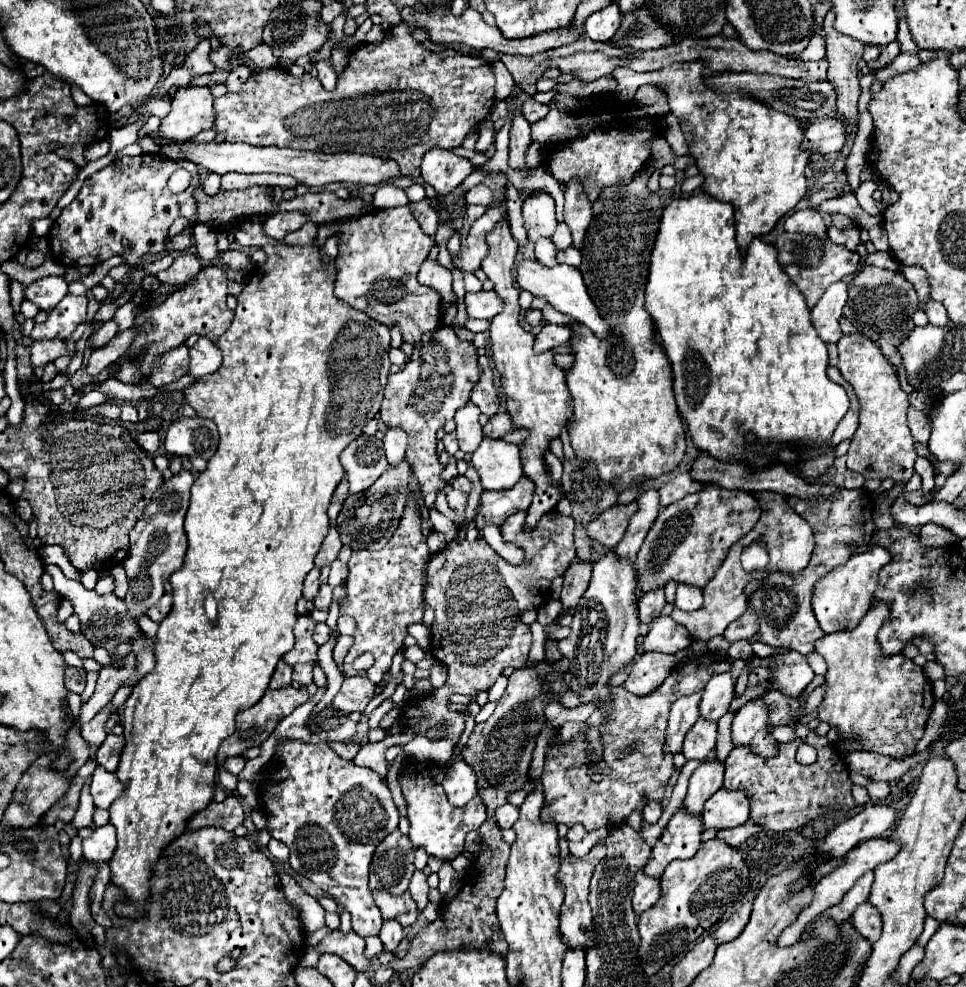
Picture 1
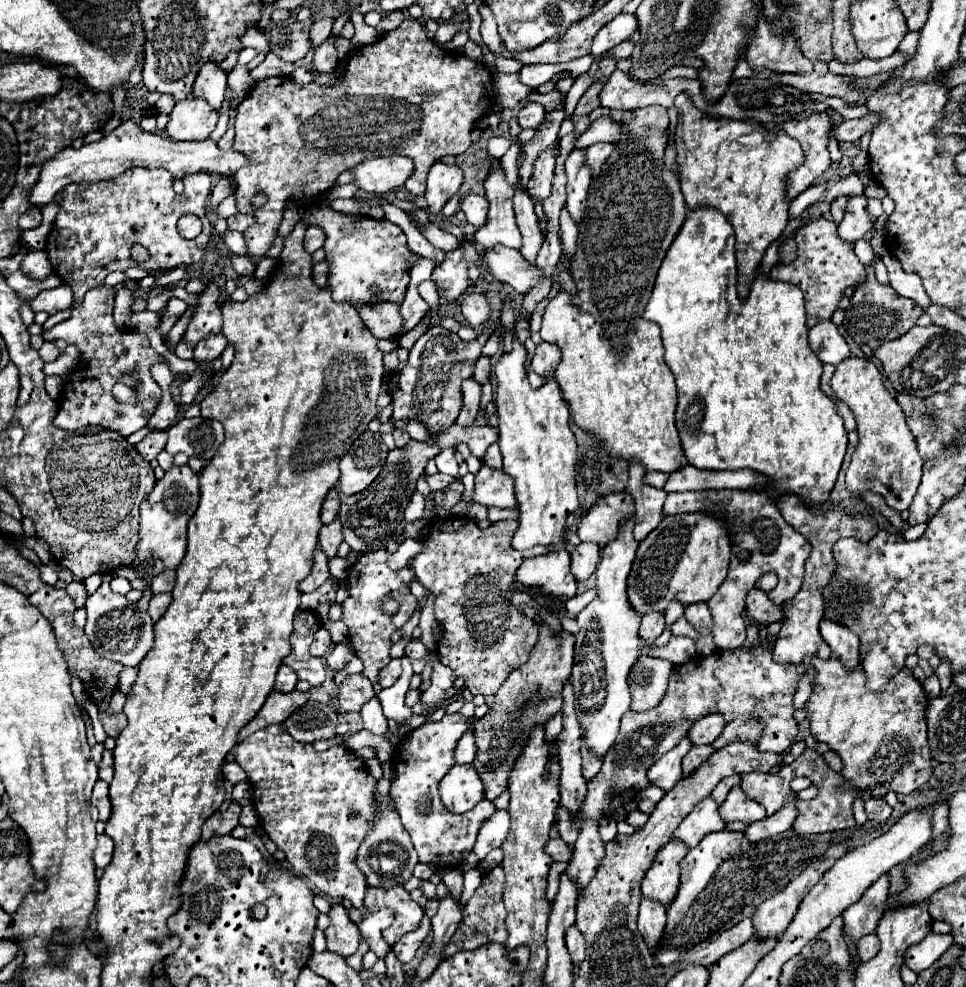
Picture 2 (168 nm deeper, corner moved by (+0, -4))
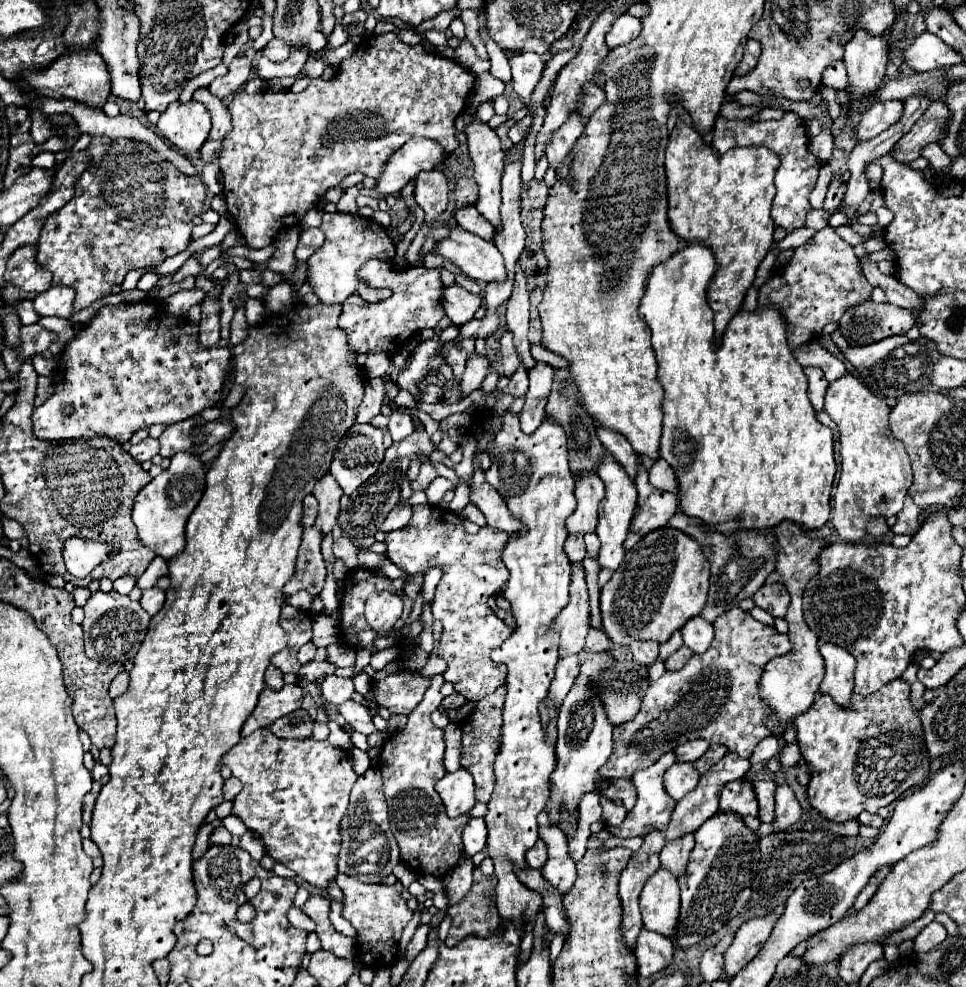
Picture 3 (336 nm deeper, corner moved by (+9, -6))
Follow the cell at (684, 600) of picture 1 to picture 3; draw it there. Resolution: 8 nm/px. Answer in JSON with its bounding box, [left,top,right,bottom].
[680,616,714,652]

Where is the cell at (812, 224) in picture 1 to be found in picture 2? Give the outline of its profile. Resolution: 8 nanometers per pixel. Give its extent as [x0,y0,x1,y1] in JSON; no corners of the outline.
[769,218,865,326]

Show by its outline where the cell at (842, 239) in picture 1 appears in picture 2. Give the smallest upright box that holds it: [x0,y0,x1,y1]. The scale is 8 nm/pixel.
[839,196,871,244]

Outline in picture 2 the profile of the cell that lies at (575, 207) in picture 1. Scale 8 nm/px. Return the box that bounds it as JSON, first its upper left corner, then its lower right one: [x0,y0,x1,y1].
[565,150,591,224]

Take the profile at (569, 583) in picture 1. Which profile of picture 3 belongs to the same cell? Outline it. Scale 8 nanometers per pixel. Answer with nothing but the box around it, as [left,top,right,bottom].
[566,534,586,564]

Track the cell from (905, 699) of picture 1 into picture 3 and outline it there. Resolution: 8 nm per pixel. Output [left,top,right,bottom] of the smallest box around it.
[794,678,930,822]

